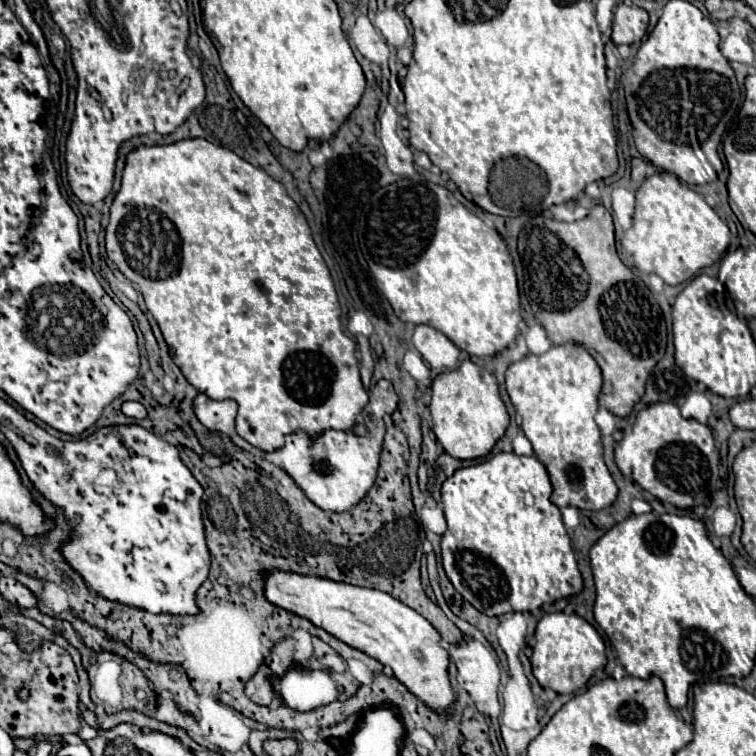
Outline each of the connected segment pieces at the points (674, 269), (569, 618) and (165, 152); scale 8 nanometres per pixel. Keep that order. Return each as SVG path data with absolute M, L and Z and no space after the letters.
M656 172L653 176L645 178L645 182L635 192L635 196L637 196L637 206L633 214L633 226L625 232L621 246L625 254L633 258L633 266L639 272L657 274L663 278L665 284L677 286L681 282L691 280L701 268L707 268L717 260L721 260L721 256L727 252L731 235L727 224L717 216L717 212L705 202L701 194L693 192L687 184L679 182L679 178L667 172Z
M545 614L537 624L535 638L537 644L531 656L533 676L543 688L551 688L557 694L573 694L575 690L585 688L595 670L601 670L607 664L605 642L601 634L577 614Z
M185 138L165 146L137 146L125 158L123 182L111 206L111 220L105 228L105 248L107 256L115 262L119 272L139 288L145 298L145 304L153 318L157 320L161 334L169 346L173 362L179 366L183 376L191 386L199 392L207 394L213 400L233 398L239 404L237 412L237 434L245 438L249 444L261 450L277 450L283 446L283 438L299 428L307 430L311 436L323 432L327 428L333 430L351 430L355 418L367 404L369 396L359 378L359 366L355 360L355 344L345 336L339 322L339 302L335 294L335 286L331 274L325 266L321 252L317 250L309 224L293 202L293 198L285 192L283 184L273 180L261 168L251 166L243 158L239 158L233 150L207 142L205 138Z

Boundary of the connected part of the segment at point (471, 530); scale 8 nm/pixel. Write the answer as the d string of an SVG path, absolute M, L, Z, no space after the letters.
M499 452L493 458L457 470L441 486L441 502L447 532L441 538L443 568L455 590L485 616L509 612L531 612L543 604L553 604L583 590L583 578L571 548L571 538L563 526L559 508L549 500L551 482L547 468L535 458Z

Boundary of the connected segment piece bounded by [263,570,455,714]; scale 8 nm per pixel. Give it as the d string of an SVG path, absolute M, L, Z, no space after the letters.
M283 570L263 574L263 594L271 604L307 618L341 642L369 654L383 666L389 666L397 680L401 680L407 690L421 698L429 708L439 714L449 712L449 706L455 700L447 678L449 654L439 644L439 632L409 606L375 588L361 588L321 576L305 576Z

